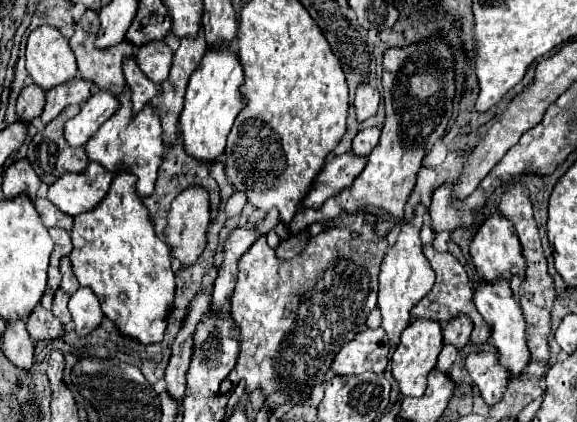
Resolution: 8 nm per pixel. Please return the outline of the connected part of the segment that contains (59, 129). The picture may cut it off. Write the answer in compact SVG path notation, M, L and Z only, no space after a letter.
M70 105L62 115L44 125L28 145L28 161L44 183L54 183L68 171L84 171L88 165L84 147L72 147L64 139L64 123L80 111L80 105Z

